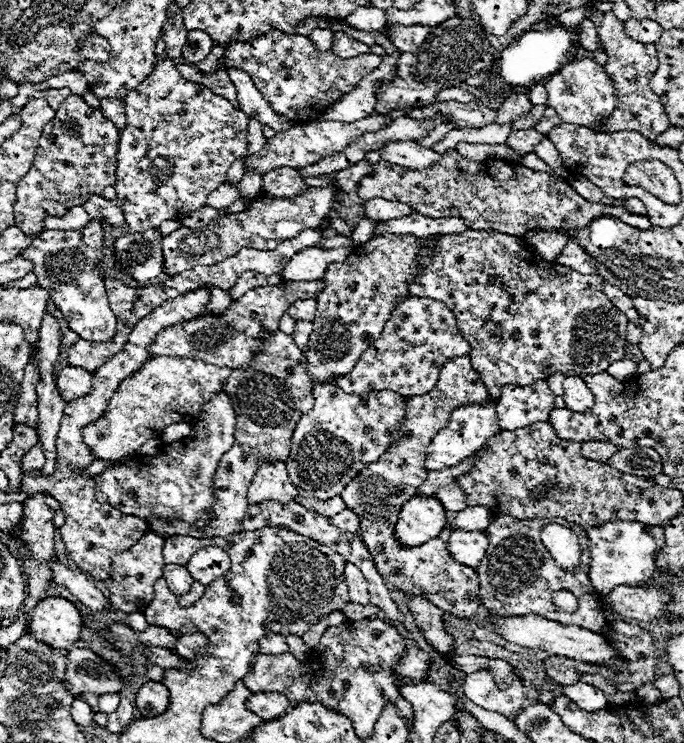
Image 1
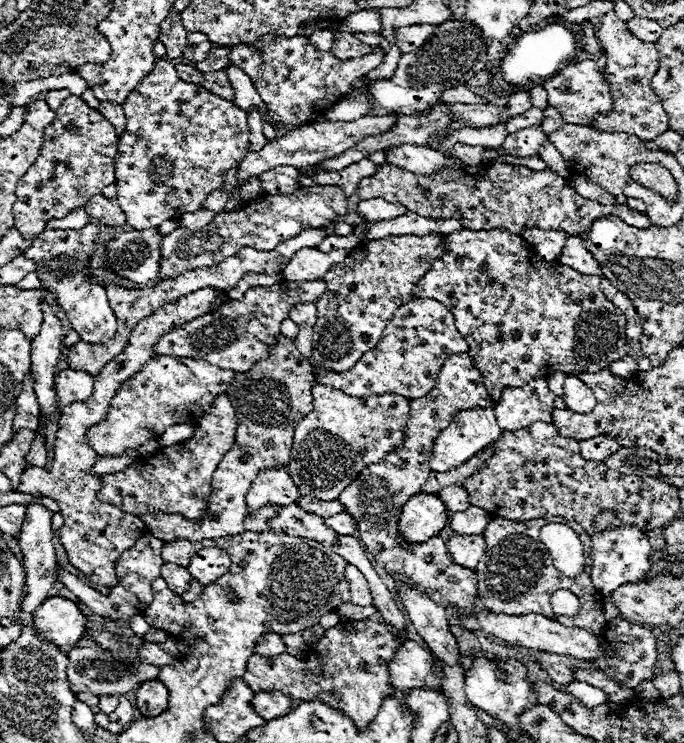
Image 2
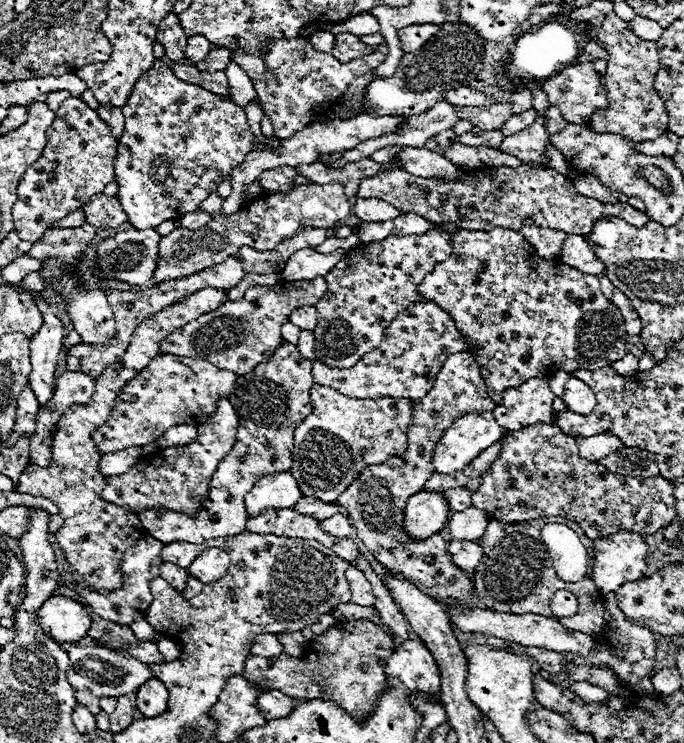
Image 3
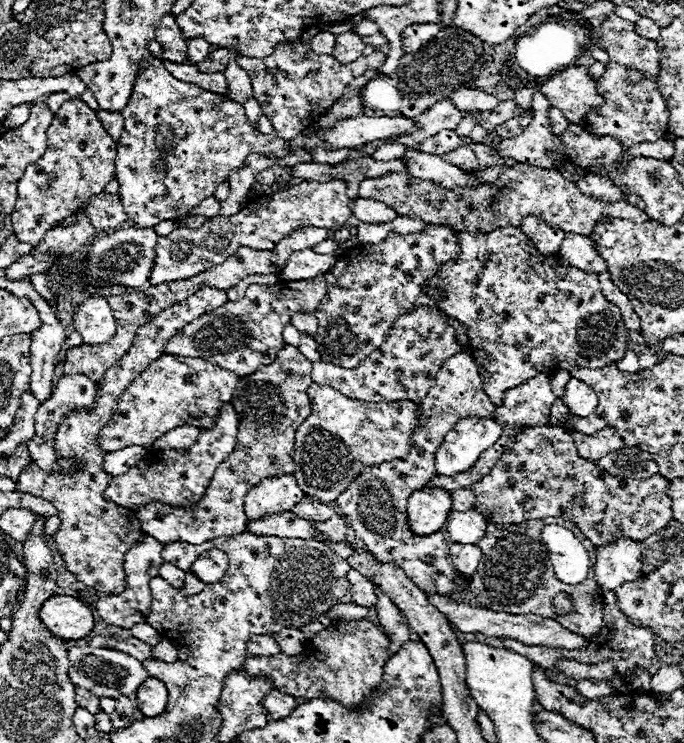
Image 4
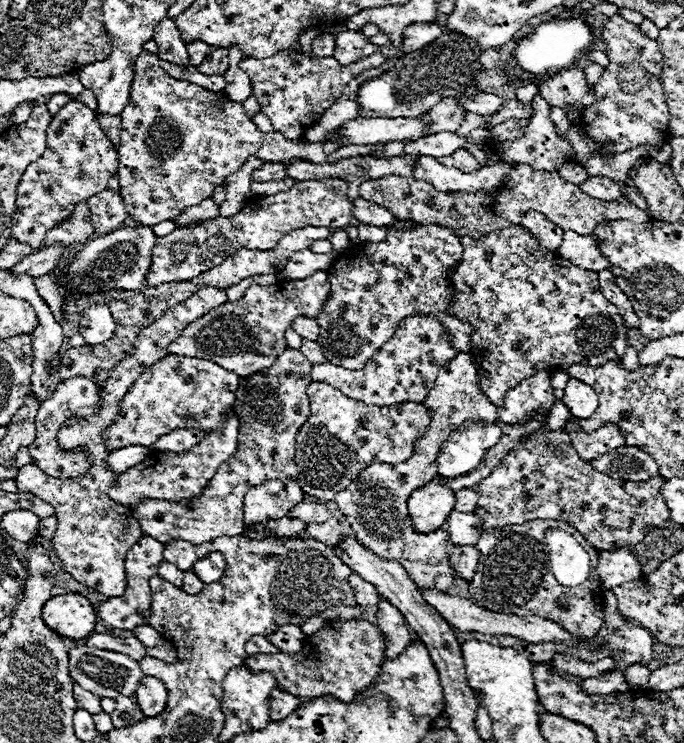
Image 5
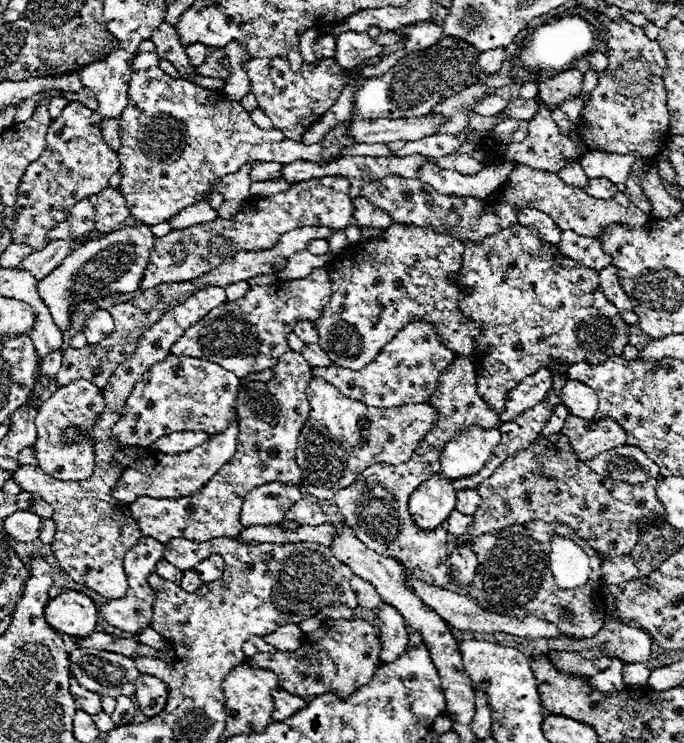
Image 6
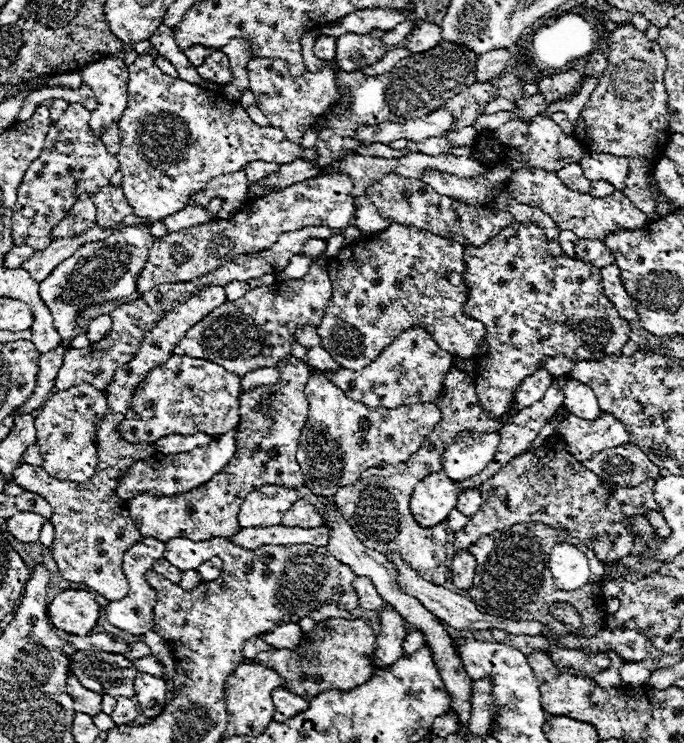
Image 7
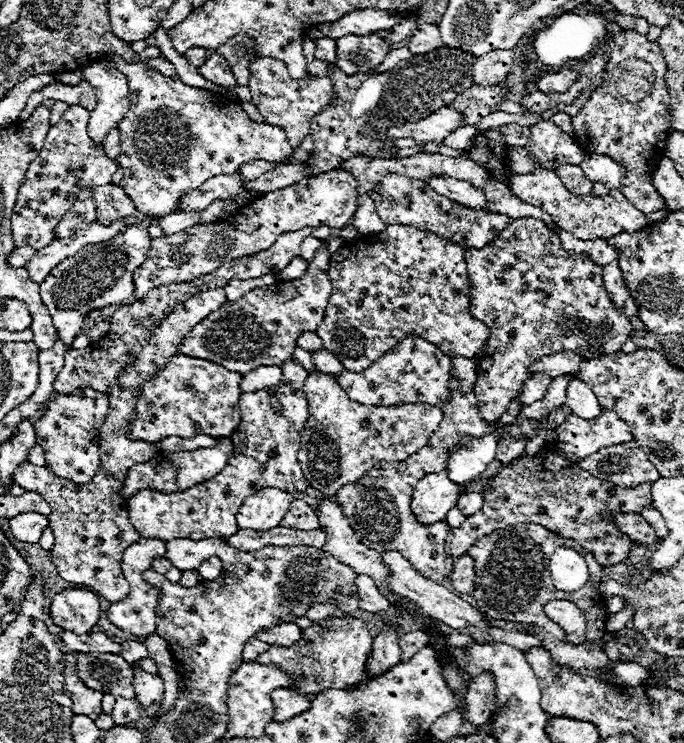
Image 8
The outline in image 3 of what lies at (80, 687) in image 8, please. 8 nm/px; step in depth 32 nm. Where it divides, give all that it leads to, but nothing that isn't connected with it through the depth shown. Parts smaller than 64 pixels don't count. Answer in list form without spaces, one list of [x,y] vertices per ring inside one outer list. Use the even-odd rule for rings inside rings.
[[[86,690],[76,692],[76,700],[78,700],[80,704],[88,706],[88,708],[90,708],[90,712],[94,712],[94,714],[98,714],[98,712],[100,712],[100,706],[98,706],[98,696],[94,696],[91,692],[86,692]]]

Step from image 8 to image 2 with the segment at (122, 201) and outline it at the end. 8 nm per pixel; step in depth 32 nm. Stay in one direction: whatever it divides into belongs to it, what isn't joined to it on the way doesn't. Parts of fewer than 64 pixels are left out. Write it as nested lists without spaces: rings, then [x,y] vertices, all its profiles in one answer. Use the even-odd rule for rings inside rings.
[[[96,194],[84,204],[84,210],[88,214],[90,222],[106,224],[106,226],[124,226],[126,214],[118,206],[116,198],[104,198],[102,194]]]

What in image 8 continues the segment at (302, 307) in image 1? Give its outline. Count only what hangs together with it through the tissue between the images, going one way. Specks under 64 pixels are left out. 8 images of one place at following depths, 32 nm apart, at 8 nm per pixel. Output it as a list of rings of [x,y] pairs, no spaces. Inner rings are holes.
[[[302,332],[302,334],[298,334],[296,344],[298,344],[298,346],[302,346],[304,350],[308,350],[308,352],[322,348],[322,340],[318,338],[318,334],[316,334],[316,332]]]

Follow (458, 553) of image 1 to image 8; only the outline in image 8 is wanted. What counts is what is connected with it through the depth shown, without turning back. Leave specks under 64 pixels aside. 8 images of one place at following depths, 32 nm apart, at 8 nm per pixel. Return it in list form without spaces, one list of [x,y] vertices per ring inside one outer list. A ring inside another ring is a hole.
[[[462,554],[452,566],[452,586],[460,594],[470,594],[474,588],[474,560],[468,554]]]

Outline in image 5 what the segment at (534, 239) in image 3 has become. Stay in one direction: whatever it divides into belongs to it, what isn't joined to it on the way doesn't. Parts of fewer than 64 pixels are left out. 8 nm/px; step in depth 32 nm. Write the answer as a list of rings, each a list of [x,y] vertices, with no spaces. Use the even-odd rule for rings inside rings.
[[[528,212],[528,214],[522,216],[520,224],[522,224],[522,228],[526,228],[540,242],[542,250],[550,250],[550,252],[558,250],[564,232],[558,226],[554,226],[552,222],[546,222],[542,214]]]

